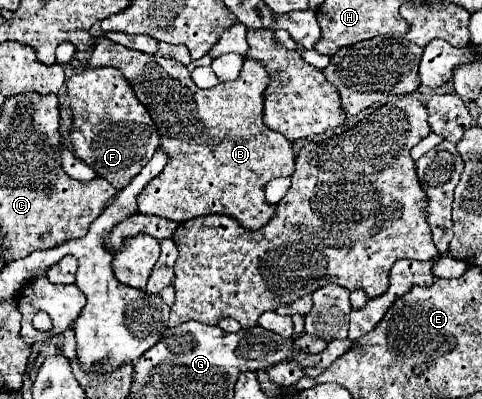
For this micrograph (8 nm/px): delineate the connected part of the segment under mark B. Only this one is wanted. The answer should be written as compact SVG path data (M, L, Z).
M93 38L93 52L87 64L115 66L121 70L121 74L131 84L137 100L149 110L159 130L159 148L167 152L167 164L163 172L155 176L137 196L141 214L157 214L175 222L185 222L205 214L229 214L235 216L245 228L261 228L261 224L267 224L267 220L273 216L273 206L265 202L263 188L273 178L291 176L295 170L295 158L291 142L263 122L263 104L265 90L269 86L269 74L261 60L245 58L243 70L237 80L217 84L209 90L195 86L187 66L171 58L125 48L107 38Z

